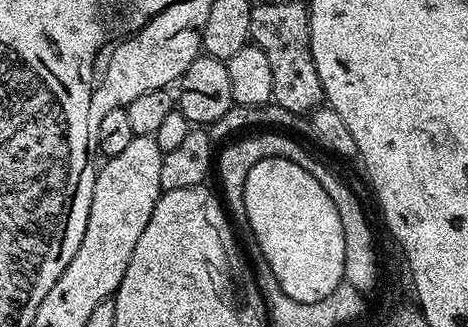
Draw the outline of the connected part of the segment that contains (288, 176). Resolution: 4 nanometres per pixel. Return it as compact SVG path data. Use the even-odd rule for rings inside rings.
M288 159L259 161L245 168L243 197L251 231L259 241L260 249L283 293L297 303L314 303L323 301L324 297L328 297L344 282L344 232L340 225L340 215L336 213L331 198L324 193L323 186L311 173Z

